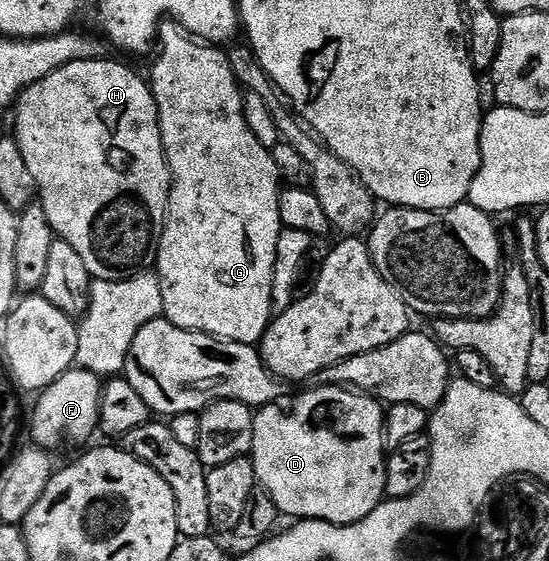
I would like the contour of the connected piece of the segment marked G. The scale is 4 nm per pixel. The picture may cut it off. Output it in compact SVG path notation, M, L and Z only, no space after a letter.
M166 19L160 22L157 30L156 44L161 45L161 54L153 61L153 77L151 76L151 88L153 98L157 104L157 114L161 120L161 138L165 148L165 158L169 161L169 175L171 188L169 191L169 214L165 220L163 239L159 247L155 272L161 278L163 287L164 316L175 327L193 329L196 333L210 333L212 337L222 337L224 341L238 341L256 346L261 337L268 331L269 322L275 316L273 307L273 276L275 275L275 257L279 247L279 235L282 231L281 216L279 215L279 199L283 182L281 173L275 167L273 154L247 125L245 118L245 98L243 86L238 81L235 71L229 62L229 54L223 48L216 49L216 44L206 43L204 40L195 39L194 34L182 27L180 21Z

